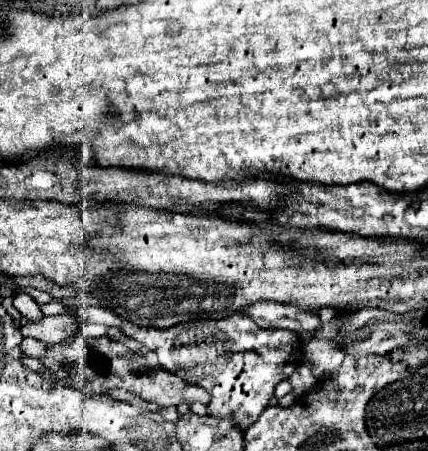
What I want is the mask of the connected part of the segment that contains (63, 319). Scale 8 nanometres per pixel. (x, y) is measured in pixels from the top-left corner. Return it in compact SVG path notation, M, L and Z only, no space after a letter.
M71 314L43 316L39 322L27 322L21 326L21 334L53 346L75 334L75 320Z

